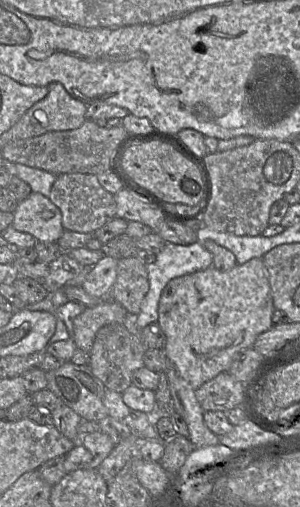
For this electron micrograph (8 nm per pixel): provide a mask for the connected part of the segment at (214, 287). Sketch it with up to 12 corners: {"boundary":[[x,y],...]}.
{"boundary":[[262,258],[170,280],[165,355],[196,390],[274,324]]}

